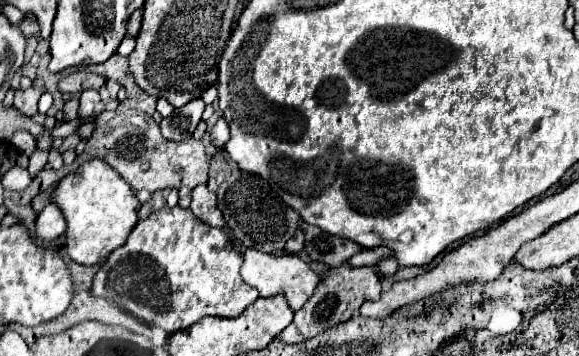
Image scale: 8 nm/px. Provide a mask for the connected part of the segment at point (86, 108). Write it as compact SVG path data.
M84 90L80 94L80 116L90 116L100 104L100 94L96 90Z

